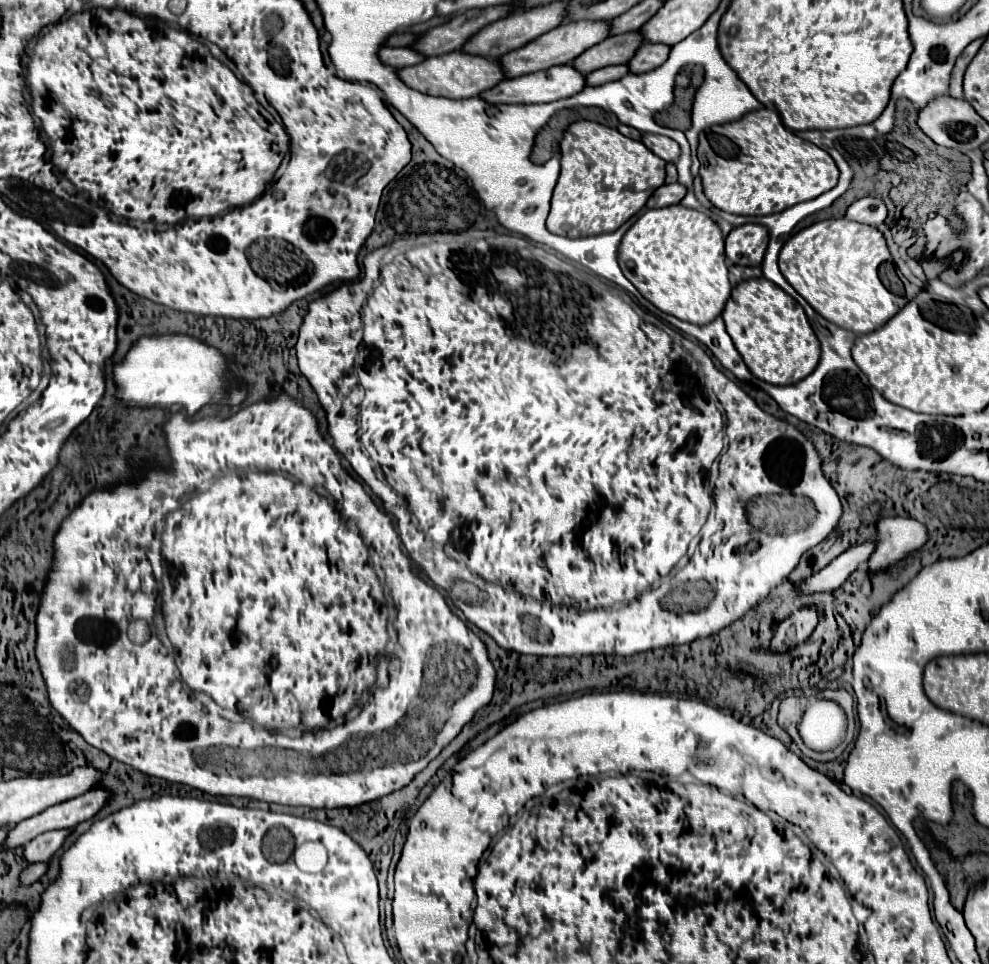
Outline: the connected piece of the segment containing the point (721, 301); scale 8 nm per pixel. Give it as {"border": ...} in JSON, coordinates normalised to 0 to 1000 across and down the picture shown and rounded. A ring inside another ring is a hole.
{"border":[[[690,212],[653,218],[631,243],[625,272],[631,286],[653,311],[665,322],[700,336],[720,334],[738,309],[740,297],[736,293],[732,245],[726,232]]]}

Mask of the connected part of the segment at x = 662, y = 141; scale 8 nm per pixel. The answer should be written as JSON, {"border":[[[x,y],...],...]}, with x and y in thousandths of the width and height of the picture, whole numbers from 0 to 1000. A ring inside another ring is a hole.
{"border":[[[651,139],[649,147],[669,166],[673,168],[684,168],[688,162],[688,151],[675,143],[675,141],[665,141],[665,139]]]}

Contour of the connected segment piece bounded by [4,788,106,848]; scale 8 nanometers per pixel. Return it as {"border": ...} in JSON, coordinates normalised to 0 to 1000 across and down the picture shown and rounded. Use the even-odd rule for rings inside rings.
{"border":[[[89,820],[87,824],[67,830],[59,836],[47,838],[42,844],[36,844],[34,849],[26,849],[26,853],[20,853],[10,861],[6,869],[6,880],[14,878],[26,878],[32,869],[51,863],[51,861],[63,861],[63,859],[75,859],[81,853],[87,853],[95,849],[103,836],[107,836],[107,820]]]}

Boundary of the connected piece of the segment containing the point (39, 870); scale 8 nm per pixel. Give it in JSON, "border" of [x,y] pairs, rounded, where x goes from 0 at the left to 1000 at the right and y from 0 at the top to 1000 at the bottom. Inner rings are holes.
{"border":[[[40,894],[40,896],[28,896],[28,900],[20,907],[20,915],[24,917],[24,919],[28,919],[28,917],[34,917],[36,913],[40,913],[44,907],[47,907],[47,902],[49,902],[49,894]]]}

